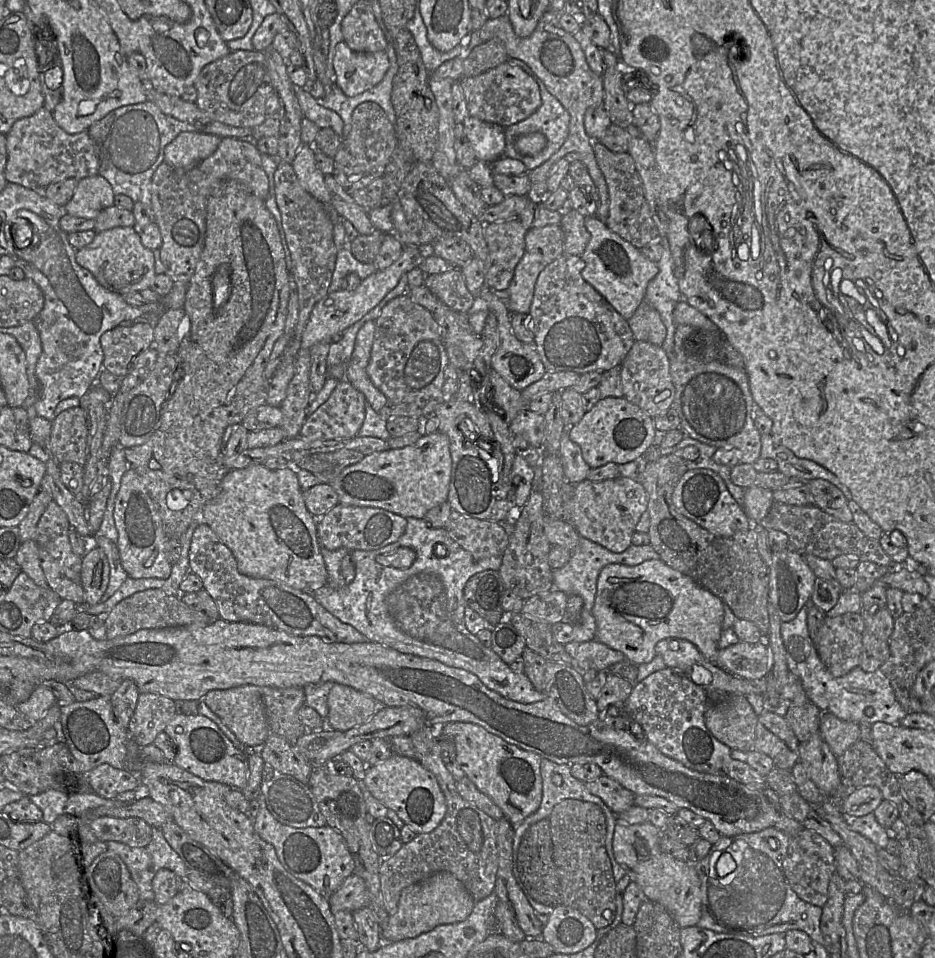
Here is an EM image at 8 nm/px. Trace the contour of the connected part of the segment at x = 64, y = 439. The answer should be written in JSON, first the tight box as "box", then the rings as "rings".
{"box":[46,406,87,467],"rings":[[[81,406],[62,411],[52,421],[46,451],[59,464],[74,462],[84,467],[87,460],[87,416]]]}

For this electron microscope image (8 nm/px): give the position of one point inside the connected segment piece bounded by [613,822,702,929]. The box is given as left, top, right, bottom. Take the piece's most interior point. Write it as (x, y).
(674, 884)

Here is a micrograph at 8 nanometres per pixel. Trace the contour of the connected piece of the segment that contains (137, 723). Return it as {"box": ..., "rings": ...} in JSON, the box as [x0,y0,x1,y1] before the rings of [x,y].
{"box":[128,693,179,745],"rings":[[[140,693],[128,731],[137,745],[154,744],[171,719],[179,713],[178,703],[156,693]]]}

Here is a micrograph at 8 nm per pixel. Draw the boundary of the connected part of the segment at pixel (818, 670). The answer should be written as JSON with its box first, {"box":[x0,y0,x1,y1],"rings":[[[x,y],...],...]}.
{"box":[781,601,907,727],"rings":[[[808,601],[793,620],[782,622],[781,624],[781,636],[786,650],[789,672],[792,676],[799,679],[809,701],[814,703],[822,712],[830,712],[842,720],[858,725],[871,725],[872,727],[876,722],[900,724],[901,720],[907,716],[907,712],[897,701],[889,680],[883,674],[879,671],[865,672],[860,666],[857,666],[846,675],[836,678],[823,664],[814,647],[807,625],[808,611],[812,605],[812,601]]]}

